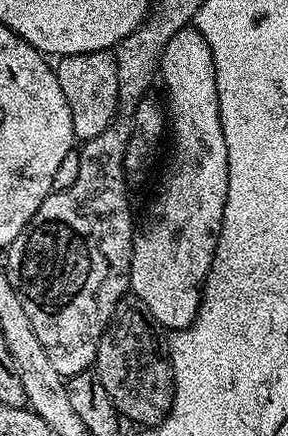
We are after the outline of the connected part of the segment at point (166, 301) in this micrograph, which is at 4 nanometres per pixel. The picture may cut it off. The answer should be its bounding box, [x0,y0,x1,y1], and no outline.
[130,27,228,330]

